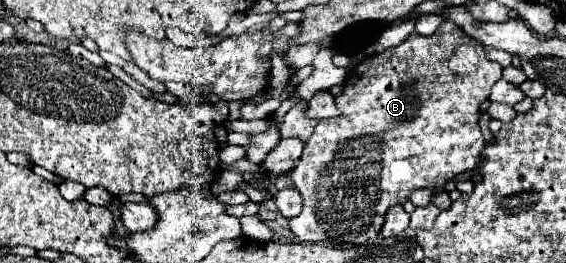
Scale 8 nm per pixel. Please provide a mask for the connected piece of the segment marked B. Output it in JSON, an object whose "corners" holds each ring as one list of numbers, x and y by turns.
{"corners":[[444,20,432,36,412,32,402,44,382,54,366,56,350,68,342,92,335,97,340,116,318,120,298,166,290,174,304,200,302,212,290,220,290,230,302,242,340,246,346,240,356,246,370,244,380,236,390,206,404,204,418,188,442,186,456,174,476,166,484,150,484,138,478,128,480,106,488,100,492,84,502,78,502,66,488,60,484,44,479,45,456,24]]}

